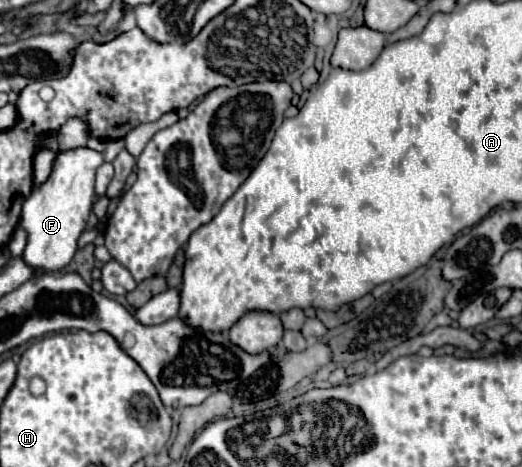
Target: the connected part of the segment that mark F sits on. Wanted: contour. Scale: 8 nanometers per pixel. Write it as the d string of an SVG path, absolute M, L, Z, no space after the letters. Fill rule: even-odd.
M75 148L59 152L55 168L45 184L35 188L23 204L19 226L27 230L27 246L23 262L33 266L35 274L63 270L77 252L77 240L85 230L85 224L93 206L95 170L103 164L103 154L89 148Z

